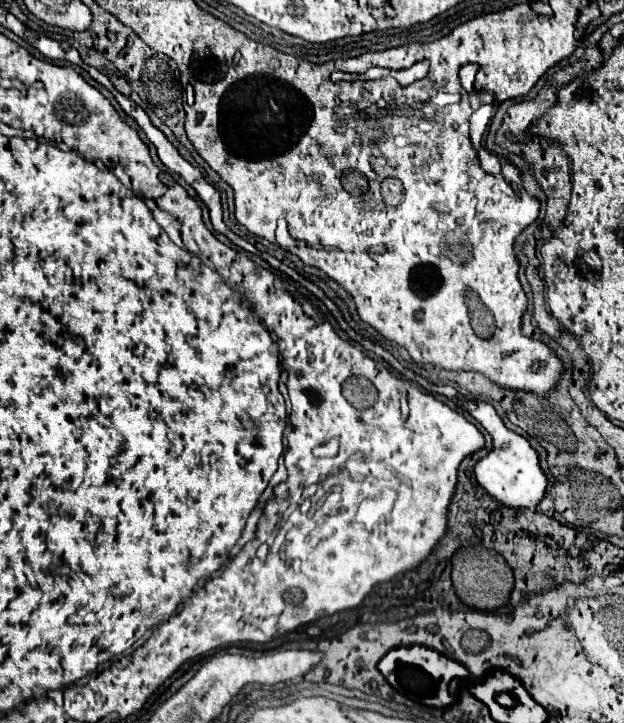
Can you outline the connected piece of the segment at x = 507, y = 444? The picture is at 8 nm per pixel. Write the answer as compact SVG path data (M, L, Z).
M481 402L481 406L471 408L471 416L491 434L493 438L493 450L477 462L475 466L475 478L477 482L487 490L491 498L495 498L501 506L505 508L515 508L515 510L537 510L537 504L545 498L547 492L547 476L543 474L539 466L539 456L523 438L521 434L505 428L503 420L497 416L495 408L487 402Z

